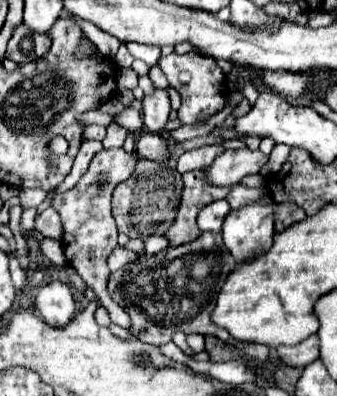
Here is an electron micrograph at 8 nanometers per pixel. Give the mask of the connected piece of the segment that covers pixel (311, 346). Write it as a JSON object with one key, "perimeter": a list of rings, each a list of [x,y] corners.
{"perimeter":[[[312,334],[298,346],[278,346],[276,352],[284,366],[308,366],[318,358],[318,336]]]}

